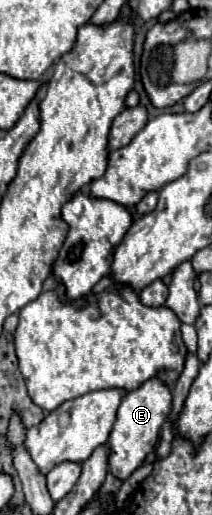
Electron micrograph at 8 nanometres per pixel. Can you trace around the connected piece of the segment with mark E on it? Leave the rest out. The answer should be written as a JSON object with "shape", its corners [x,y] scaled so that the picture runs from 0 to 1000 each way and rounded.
{"shape":[[[736,734],[679,742],[651,757],[623,757],[575,773],[547,819],[538,819],[519,850],[509,850],[509,870],[519,870],[509,913],[538,928],[557,928],[575,936],[604,932],[613,920],[670,905],[698,878],[717,878],[736,870],[745,850],[755,850],[755,831],[792,812],[802,788],[811,788],[802,753]]]}

